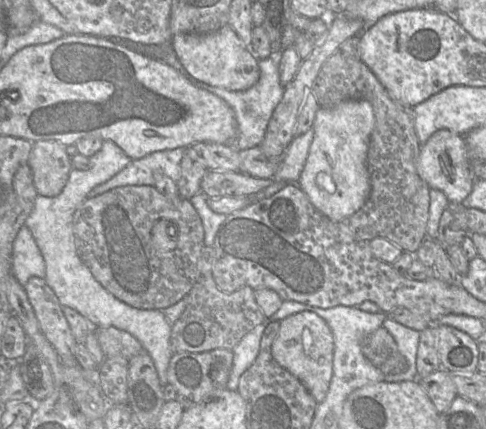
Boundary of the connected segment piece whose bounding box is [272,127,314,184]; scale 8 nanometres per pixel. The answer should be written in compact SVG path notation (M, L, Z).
M311 127L307 132L292 140L272 181L297 184L305 166L313 137L314 131Z

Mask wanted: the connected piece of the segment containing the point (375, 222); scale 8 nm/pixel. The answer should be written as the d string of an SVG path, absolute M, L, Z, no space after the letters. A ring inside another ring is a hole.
M359 36L348 38L324 62L311 92L320 107L364 99L372 104L374 110L375 126L367 152L371 192L366 203L357 212L339 222L341 230L350 233L357 240L371 241L382 237L395 243L403 251L416 252L427 232L430 187L417 172L421 144L415 130L413 107L396 102L361 60Z

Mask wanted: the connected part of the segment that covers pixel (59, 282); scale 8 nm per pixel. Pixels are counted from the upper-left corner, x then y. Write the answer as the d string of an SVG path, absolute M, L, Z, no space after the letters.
M106 140L101 149L89 157L87 170L72 169L62 192L55 197L38 195L25 225L31 231L46 265L47 284L56 294L62 307L70 307L92 322L97 328L115 327L133 335L142 344L156 367L162 387L167 383L167 371L173 356L171 345L172 324L187 305L187 296L162 310L138 309L113 296L93 276L81 260L74 243L73 218L76 210L97 186L107 182L127 167L131 159L114 142Z

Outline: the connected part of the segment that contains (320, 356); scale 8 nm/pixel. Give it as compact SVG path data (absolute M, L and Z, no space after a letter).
M302 311L281 320L271 354L281 367L303 383L317 403L325 399L333 375L334 338L330 327L321 317Z

